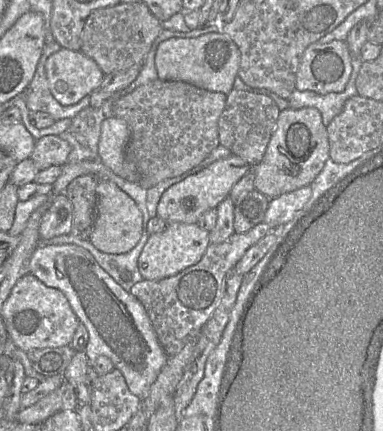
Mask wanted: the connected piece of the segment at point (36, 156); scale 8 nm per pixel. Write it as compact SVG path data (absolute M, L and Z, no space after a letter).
M46 135L35 142L30 158L42 171L53 165L62 166L67 163L71 149L71 145L59 135Z

